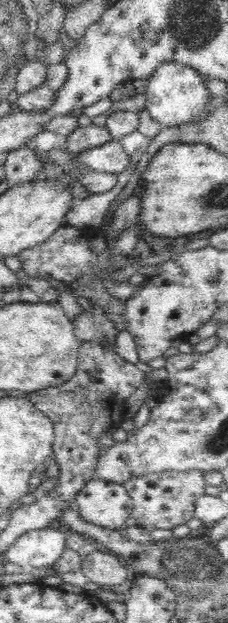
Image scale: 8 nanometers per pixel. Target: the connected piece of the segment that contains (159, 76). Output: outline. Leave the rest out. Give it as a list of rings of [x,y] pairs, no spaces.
[[[163,63],[147,79],[146,107],[150,115],[162,127],[175,127],[187,122],[201,122],[207,118],[211,92],[205,78],[193,67],[183,63]]]

